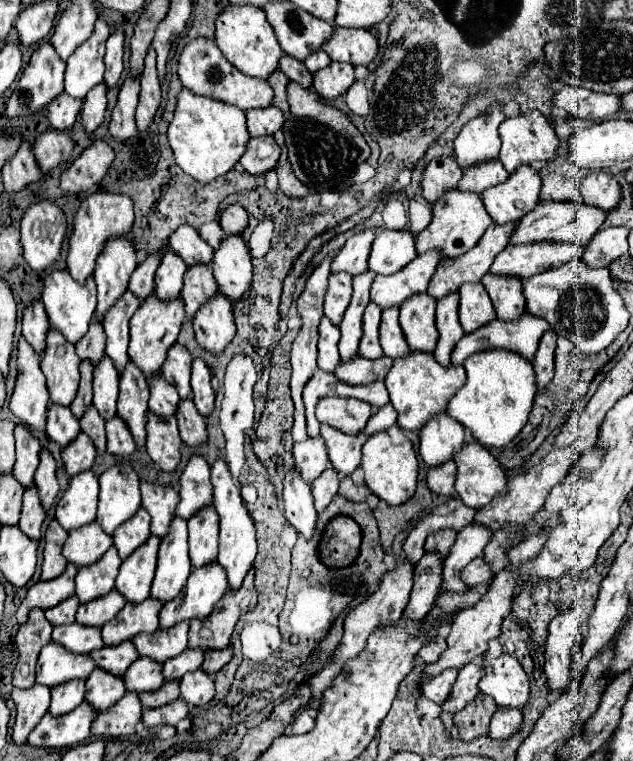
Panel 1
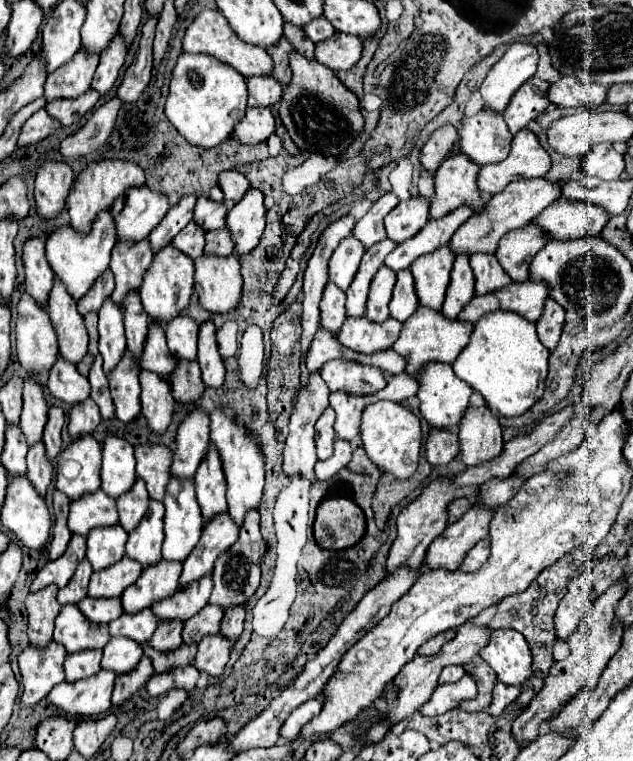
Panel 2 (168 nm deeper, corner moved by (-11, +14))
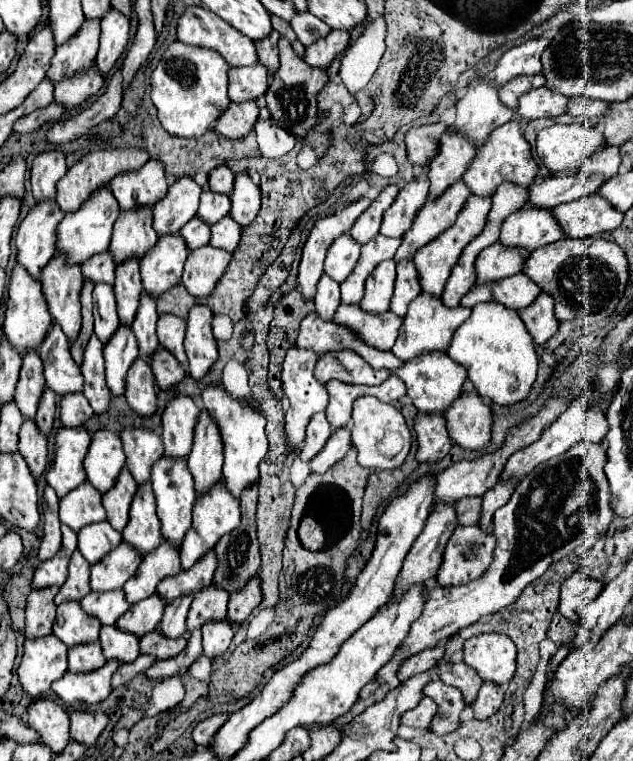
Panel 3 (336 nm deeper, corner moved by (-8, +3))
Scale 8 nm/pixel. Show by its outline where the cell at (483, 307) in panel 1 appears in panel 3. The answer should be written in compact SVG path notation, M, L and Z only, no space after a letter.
M498 241L484 249L476 259L476 283L486 285L522 271L526 257L520 257L514 249L504 249Z

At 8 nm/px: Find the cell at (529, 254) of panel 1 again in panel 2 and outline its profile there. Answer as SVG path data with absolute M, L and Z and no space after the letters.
M555 200L535 220L553 240L571 240L595 236L609 222L609 214L591 206L591 202L563 202Z

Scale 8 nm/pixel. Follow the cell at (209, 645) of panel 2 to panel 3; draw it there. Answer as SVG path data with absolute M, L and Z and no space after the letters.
M218 621L218 623L208 623L202 629L202 637L204 637L204 655L214 661L216 657L222 657L234 637L234 629L228 621Z

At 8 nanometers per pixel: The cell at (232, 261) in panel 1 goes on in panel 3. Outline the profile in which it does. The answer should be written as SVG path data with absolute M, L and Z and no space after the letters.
M240 173L236 175L236 185L230 201L232 201L230 209L232 219L242 229L246 229L260 211L260 189L252 183L252 179L246 173Z

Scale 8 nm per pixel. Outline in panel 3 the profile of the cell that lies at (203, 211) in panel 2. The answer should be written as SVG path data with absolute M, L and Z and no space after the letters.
M202 193L200 197L200 209L198 219L202 219L206 225L214 225L220 219L224 219L230 213L230 197L222 197L220 193Z

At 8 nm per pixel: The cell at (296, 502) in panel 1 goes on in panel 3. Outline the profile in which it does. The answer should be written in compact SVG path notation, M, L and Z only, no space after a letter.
M296 345L286 353L282 365L282 391L286 399L286 445L290 451L300 451L306 439L306 427L314 413L320 413L328 405L328 391L314 377L314 365L318 357L310 349L296 349Z

